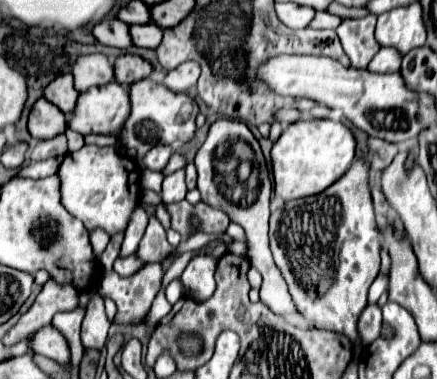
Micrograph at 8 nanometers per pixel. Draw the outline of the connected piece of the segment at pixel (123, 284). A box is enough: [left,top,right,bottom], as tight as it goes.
[102,264,164,324]

